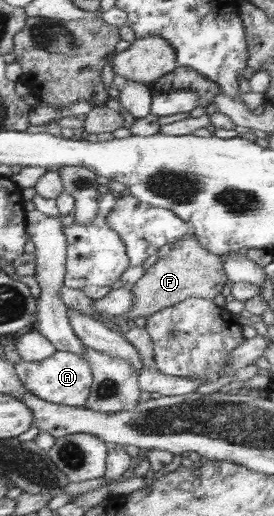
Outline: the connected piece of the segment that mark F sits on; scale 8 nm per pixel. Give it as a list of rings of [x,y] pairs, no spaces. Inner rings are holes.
[[[194,234],[187,235],[183,240],[177,240],[170,248],[168,255],[159,259],[137,284],[129,288],[135,296],[135,307],[123,318],[125,320],[149,318],[189,298],[205,298],[213,301],[215,296],[221,295],[227,280],[224,263],[220,256],[203,248]]]

